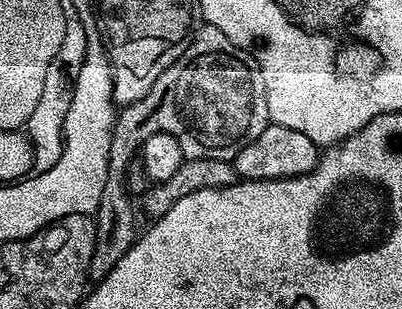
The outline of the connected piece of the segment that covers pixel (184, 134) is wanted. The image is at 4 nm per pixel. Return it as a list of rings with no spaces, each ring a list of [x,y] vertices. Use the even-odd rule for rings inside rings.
[[[203,23],[196,28],[195,37],[185,47],[182,55],[171,64],[153,83],[153,87],[140,101],[132,105],[124,105],[118,110],[111,136],[111,150],[109,151],[109,167],[107,168],[107,182],[105,191],[101,191],[99,205],[95,208],[95,246],[91,260],[90,280],[97,283],[117,267],[121,255],[129,251],[135,243],[137,230],[135,230],[135,217],[131,214],[132,194],[127,187],[127,168],[140,156],[145,139],[149,135],[168,133],[181,143],[184,158],[219,159],[234,162],[235,156],[242,151],[267,125],[272,124],[269,115],[269,99],[265,95],[265,75],[257,63],[257,59],[237,47],[217,27]]]

